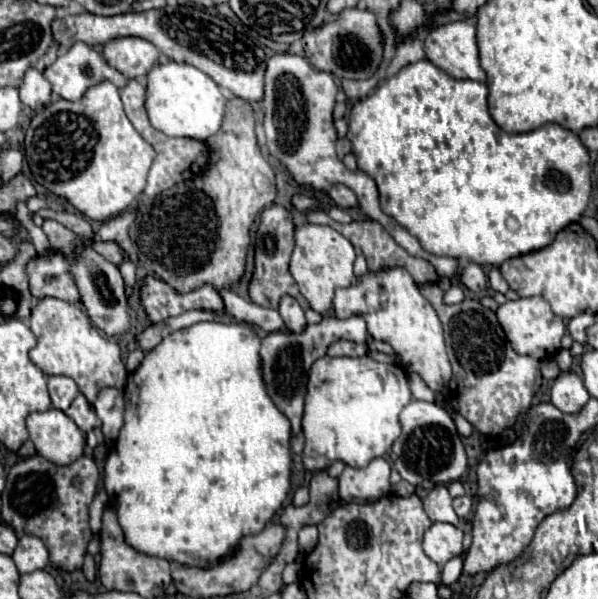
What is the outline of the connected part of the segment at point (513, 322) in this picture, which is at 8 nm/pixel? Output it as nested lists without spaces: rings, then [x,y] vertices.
[[[532,296],[532,298],[518,298],[518,300],[508,300],[506,304],[502,304],[498,310],[498,320],[500,326],[504,328],[512,348],[516,348],[516,352],[532,356],[536,360],[546,360],[546,358],[554,358],[556,352],[562,348],[562,336],[566,332],[566,324],[562,318],[558,318],[552,310],[550,304],[542,298],[542,296]]]

